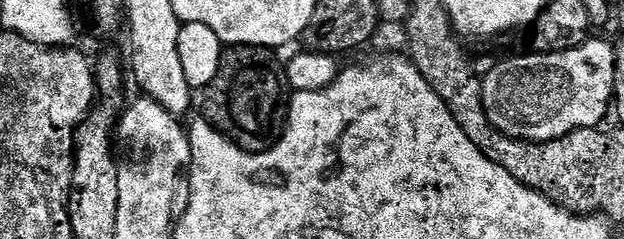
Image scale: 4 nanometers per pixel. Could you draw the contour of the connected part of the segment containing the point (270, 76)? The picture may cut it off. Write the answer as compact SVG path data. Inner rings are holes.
M237 46L225 53L219 76L203 91L207 121L235 145L250 154L265 154L280 137L288 120L290 87L286 70L271 58L267 49Z

